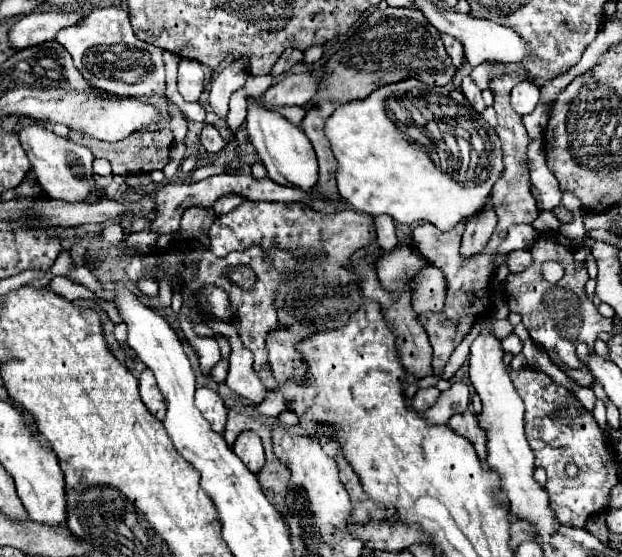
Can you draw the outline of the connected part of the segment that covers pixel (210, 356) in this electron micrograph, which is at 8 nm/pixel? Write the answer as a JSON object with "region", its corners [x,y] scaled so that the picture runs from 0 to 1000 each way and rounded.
{"region":[[[310,594],[297,605],[305,619],[317,630],[320,641],[322,662],[326,671],[336,673],[342,657],[354,646],[354,625],[344,607],[322,605]]]}

